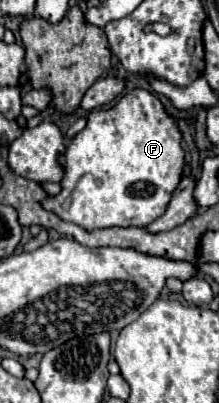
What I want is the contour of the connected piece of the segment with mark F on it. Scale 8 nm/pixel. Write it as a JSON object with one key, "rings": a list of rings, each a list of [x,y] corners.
{"rings":[[[130,90],[114,108],[90,112],[86,128],[68,140],[66,150],[58,156],[64,170],[64,178],[60,180],[62,190],[56,196],[46,196],[46,200],[42,200],[42,208],[58,214],[64,222],[82,226],[88,232],[112,226],[148,226],[164,214],[170,196],[182,178],[184,150],[180,142],[182,136],[176,120],[166,114],[160,100],[148,90]]]}

